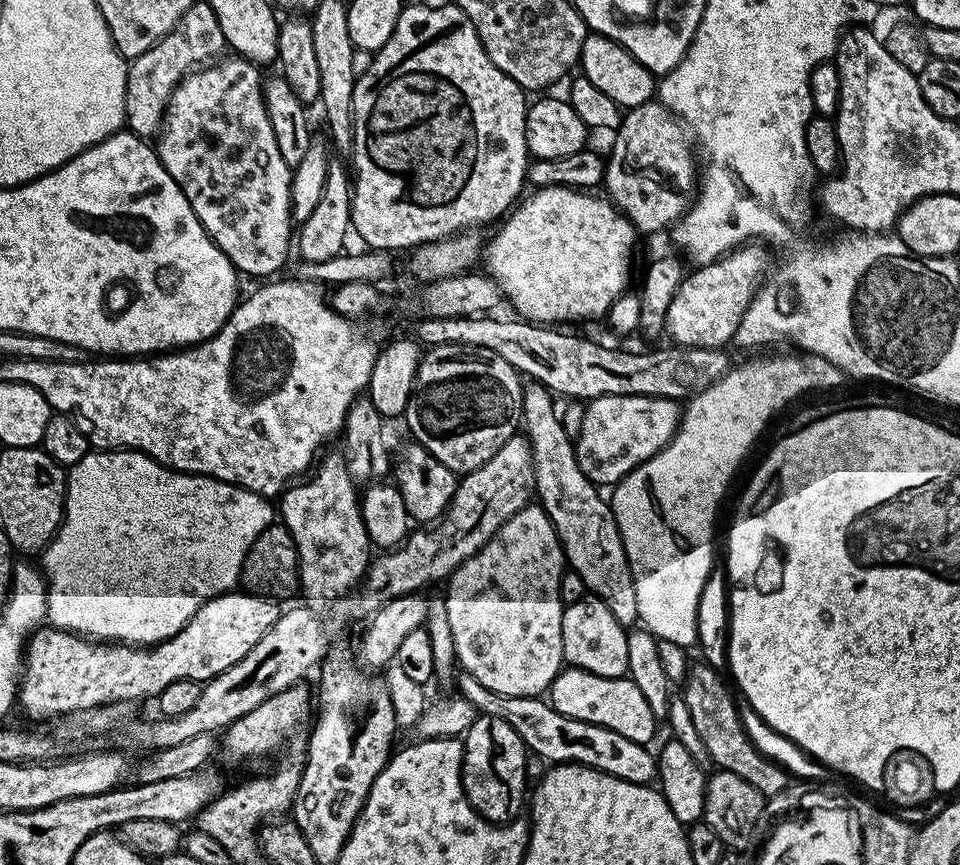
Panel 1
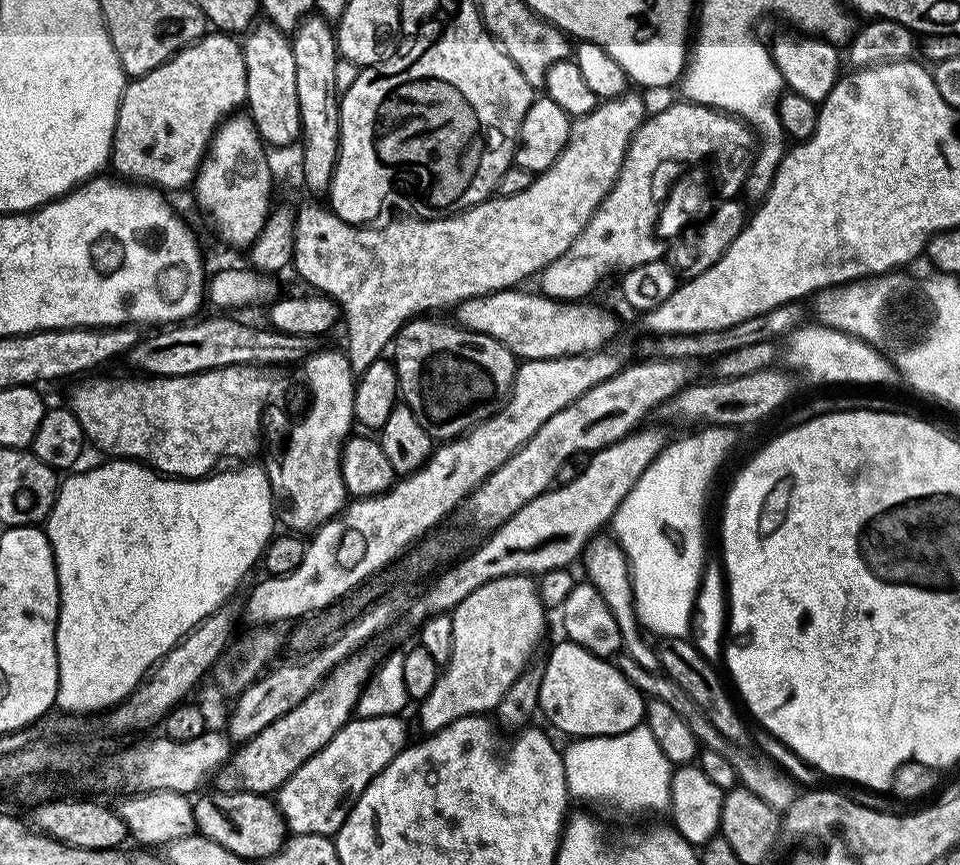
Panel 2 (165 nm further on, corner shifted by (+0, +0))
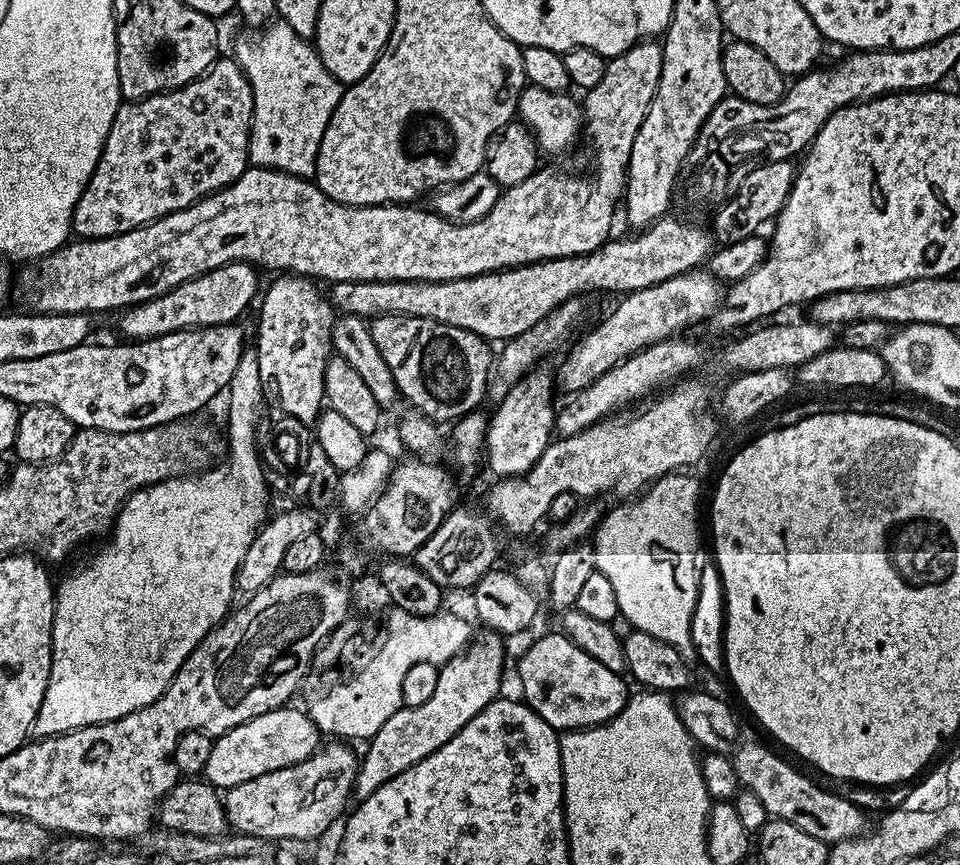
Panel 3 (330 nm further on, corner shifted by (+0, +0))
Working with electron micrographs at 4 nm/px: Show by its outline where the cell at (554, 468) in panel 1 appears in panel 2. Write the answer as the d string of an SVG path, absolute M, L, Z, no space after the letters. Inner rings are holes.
M608 534L593 536L584 547L583 564L584 572L588 575L585 576L587 583L593 584L598 594L602 594L606 606L610 606L610 614L614 614L614 622L618 622L623 655L632 658L638 666L642 666L642 669L659 673L661 671L659 651L641 641L636 618L636 599L632 593L632 569L628 567L628 556L620 548L620 543Z

